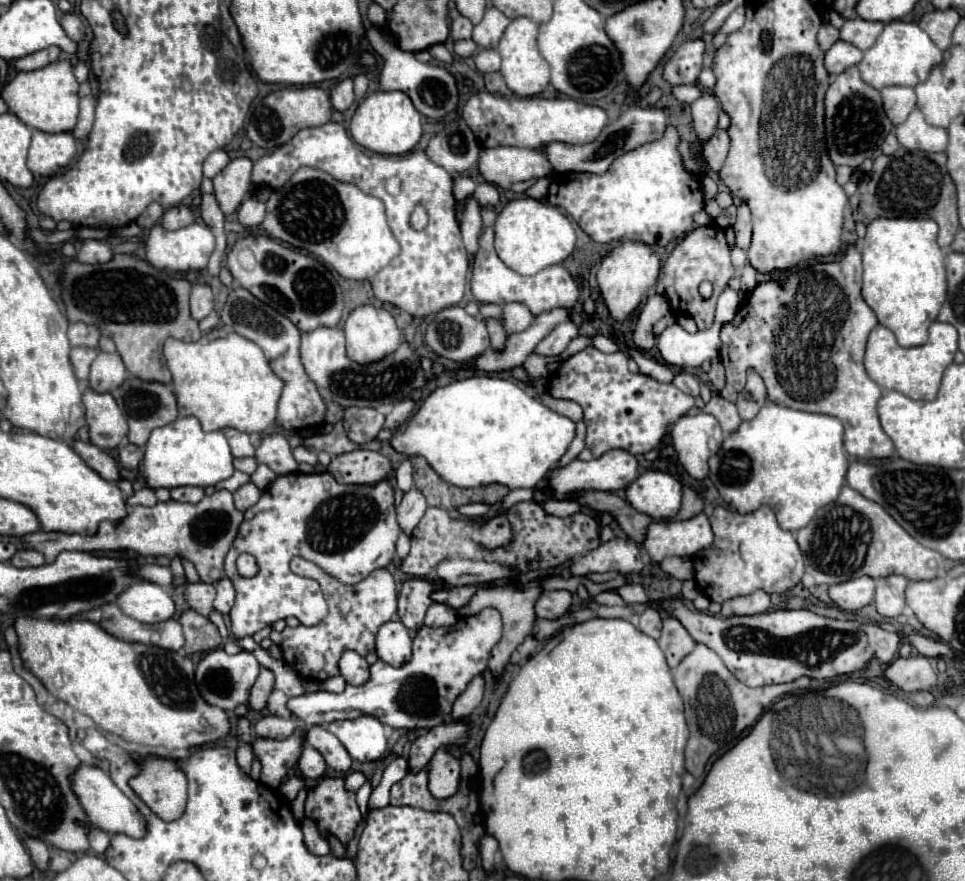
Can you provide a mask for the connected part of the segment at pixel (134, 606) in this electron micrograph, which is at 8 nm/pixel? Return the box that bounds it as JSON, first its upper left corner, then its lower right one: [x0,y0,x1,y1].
[118,580,176,624]

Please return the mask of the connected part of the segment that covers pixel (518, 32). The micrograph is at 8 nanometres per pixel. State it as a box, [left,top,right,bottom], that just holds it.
[498,18,552,96]

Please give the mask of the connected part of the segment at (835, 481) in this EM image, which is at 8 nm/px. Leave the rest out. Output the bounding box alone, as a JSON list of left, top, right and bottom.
[708,402,848,532]

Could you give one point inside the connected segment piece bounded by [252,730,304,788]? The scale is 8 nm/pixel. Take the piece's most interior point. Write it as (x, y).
(278, 757)

